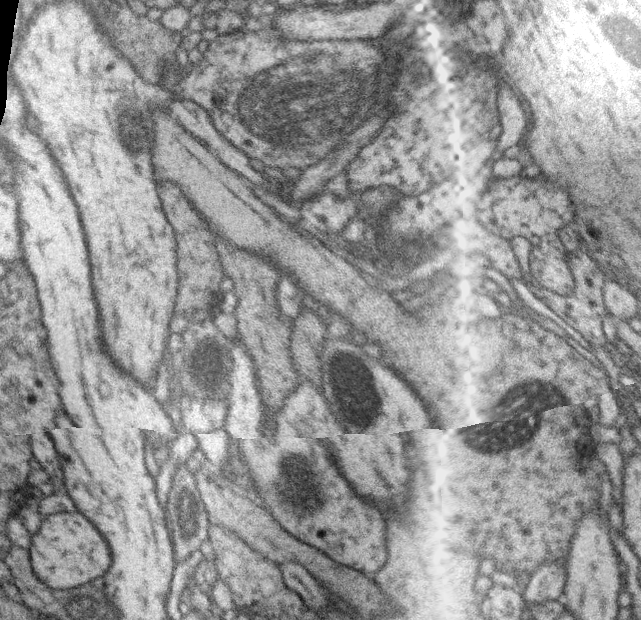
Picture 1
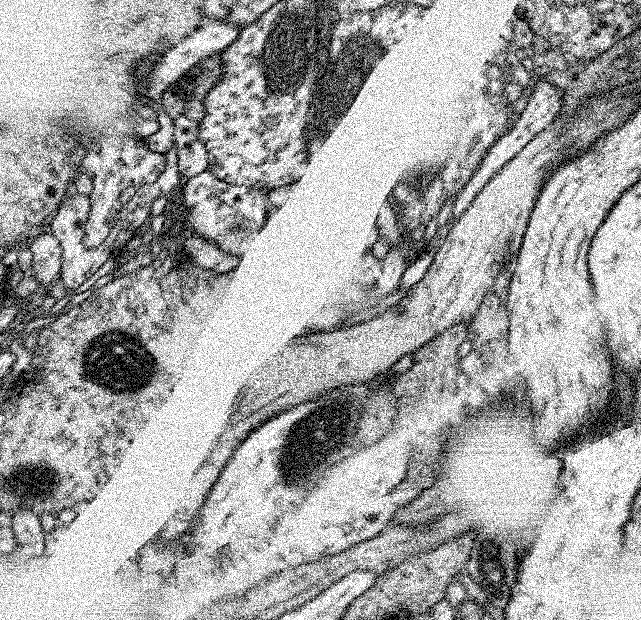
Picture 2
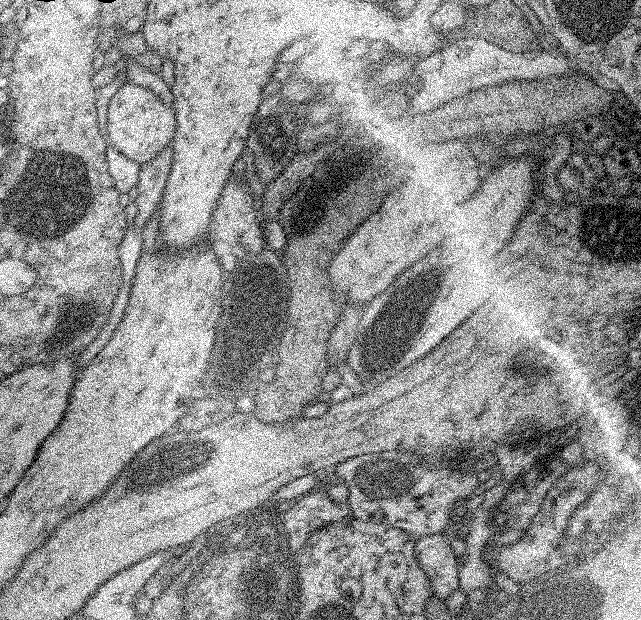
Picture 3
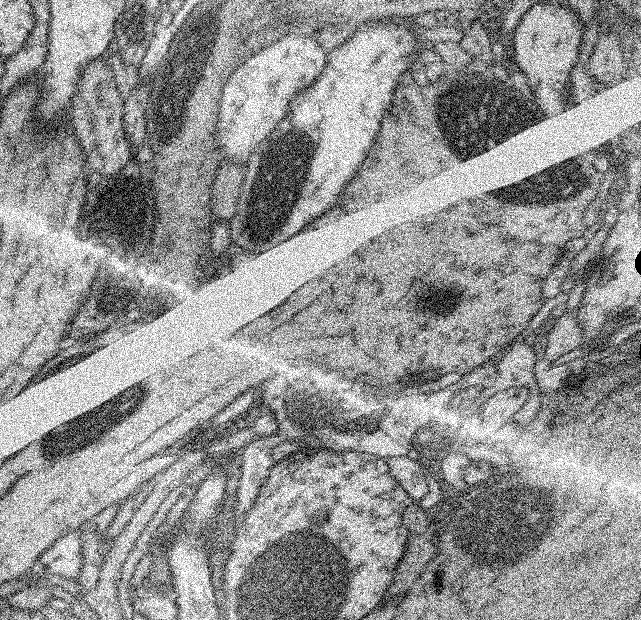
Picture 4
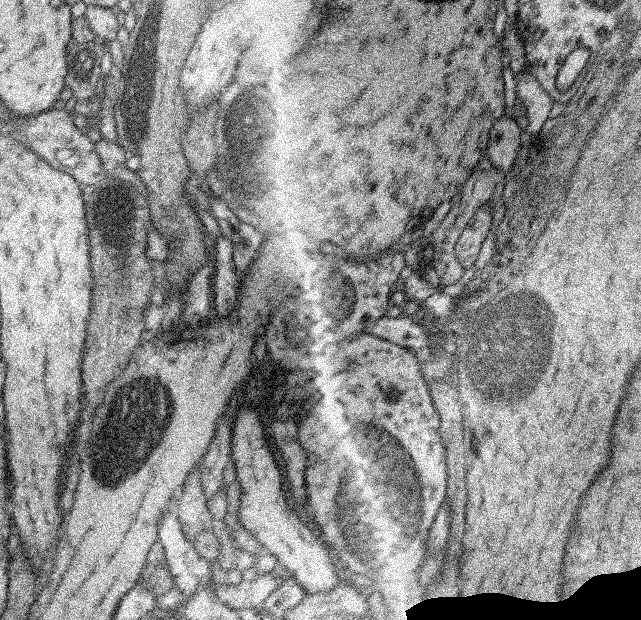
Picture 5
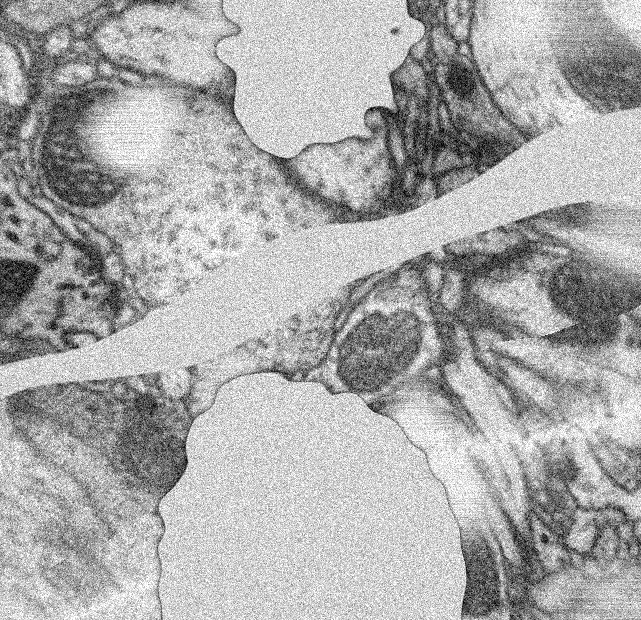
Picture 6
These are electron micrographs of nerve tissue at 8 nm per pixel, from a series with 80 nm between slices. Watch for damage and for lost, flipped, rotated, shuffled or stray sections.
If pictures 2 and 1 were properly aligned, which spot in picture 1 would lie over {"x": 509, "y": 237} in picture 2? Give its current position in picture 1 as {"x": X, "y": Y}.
{"x": 166, "y": 182}

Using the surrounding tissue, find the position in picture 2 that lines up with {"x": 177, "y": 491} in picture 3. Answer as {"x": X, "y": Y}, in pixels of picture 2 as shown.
{"x": 493, "y": 223}

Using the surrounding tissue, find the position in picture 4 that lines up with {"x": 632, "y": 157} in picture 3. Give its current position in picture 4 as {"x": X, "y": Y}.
{"x": 495, "y": 55}

